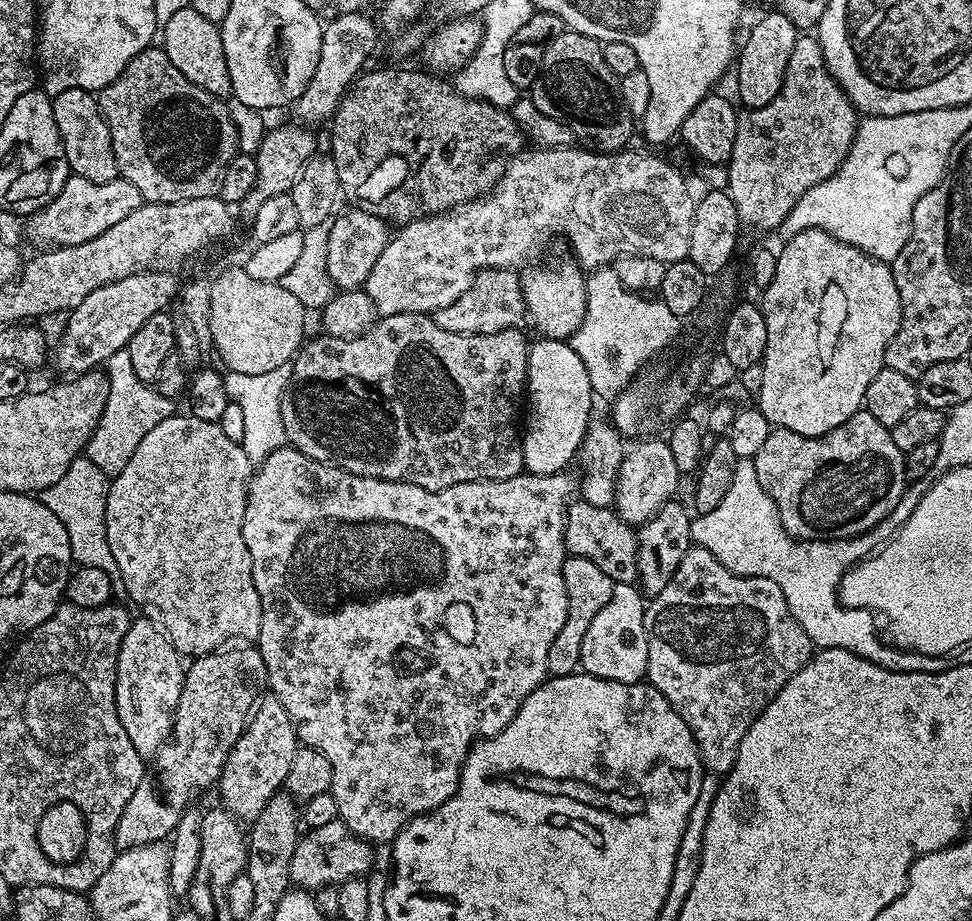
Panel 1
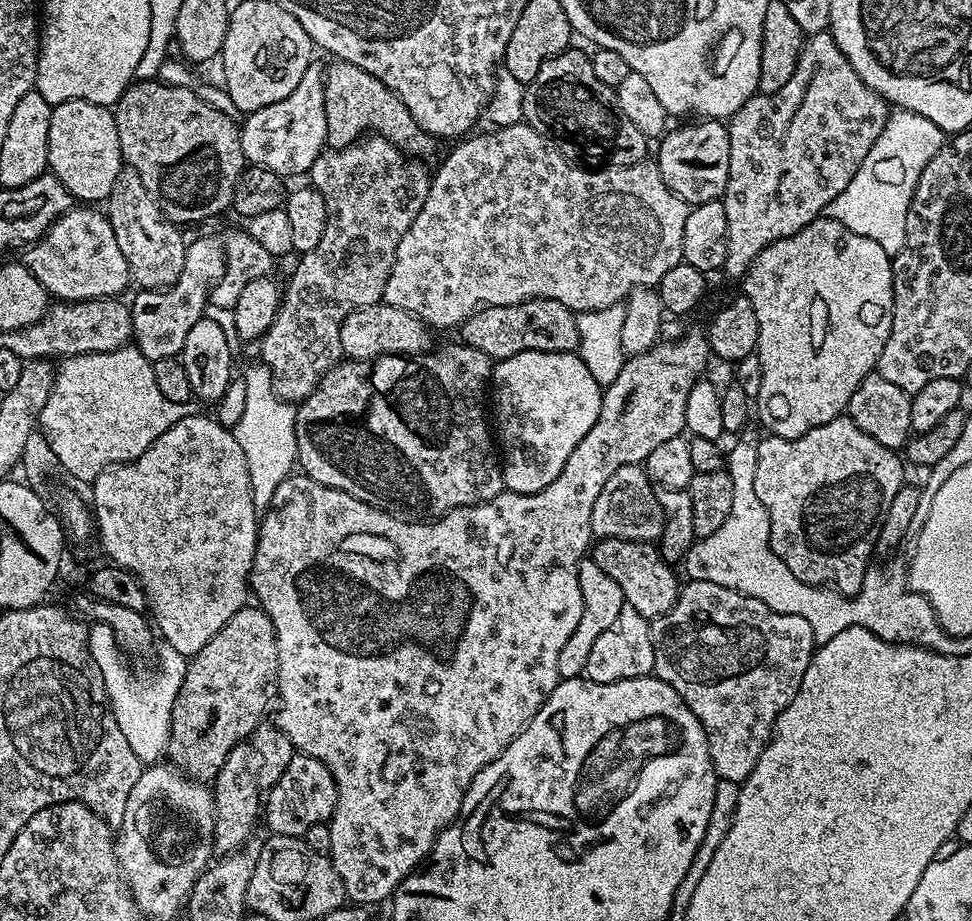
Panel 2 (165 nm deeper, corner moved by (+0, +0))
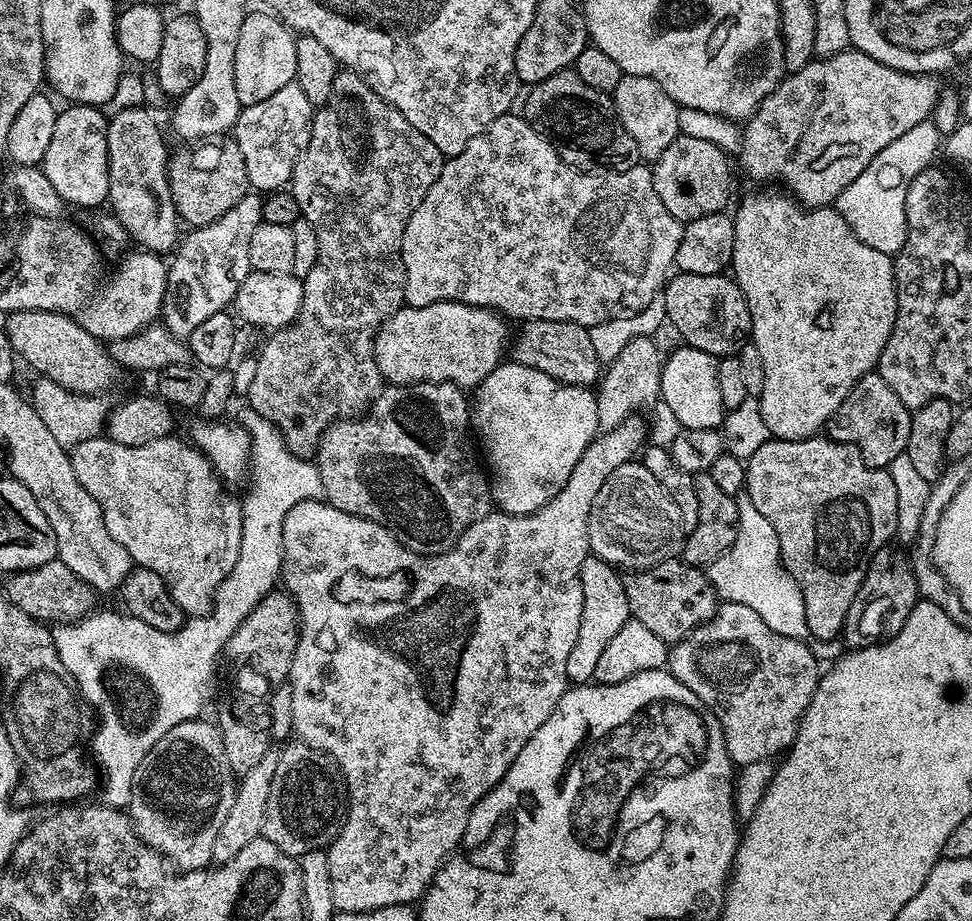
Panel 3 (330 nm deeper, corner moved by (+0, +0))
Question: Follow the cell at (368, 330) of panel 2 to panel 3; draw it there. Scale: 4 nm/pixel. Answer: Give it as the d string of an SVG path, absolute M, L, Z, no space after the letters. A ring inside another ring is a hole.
M434 302L430 306L399 308L376 330L374 354L381 377L388 384L457 384L465 390L475 389L506 356L510 344L509 321L490 308L475 308L462 302Z

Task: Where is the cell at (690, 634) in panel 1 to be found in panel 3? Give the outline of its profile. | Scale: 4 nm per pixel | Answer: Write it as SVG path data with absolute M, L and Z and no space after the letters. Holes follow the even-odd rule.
M724 602L717 607L716 613L705 624L698 625L686 638L682 638L676 644L671 645L666 668L674 678L678 678L678 682L682 682L682 686L690 686L690 690L694 690L694 694L698 694L698 698L702 698L704 705L712 711L714 718L718 718L718 722L722 726L726 750L730 754L733 765L760 766L767 761L764 760L767 756L777 755L776 757L779 757L781 753L792 747L806 706L810 706L810 698L814 698L814 690L820 681L822 667L820 668L821 661L815 651L811 647L807 648L808 646L805 641L786 638L786 634L778 634L774 630L770 630L770 626L766 626L766 622L762 622L762 618L758 618L758 614L754 614L754 610L750 610L750 606Z

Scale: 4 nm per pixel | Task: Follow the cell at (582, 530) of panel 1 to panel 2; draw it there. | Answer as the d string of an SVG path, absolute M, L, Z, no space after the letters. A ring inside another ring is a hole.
M600 538L595 541L590 552L590 559L598 562L618 586L622 586L622 594L627 607L638 610L638 614L655 618L664 616L680 596L681 581L676 581L673 565L662 558L659 547L655 543L623 540L622 538Z

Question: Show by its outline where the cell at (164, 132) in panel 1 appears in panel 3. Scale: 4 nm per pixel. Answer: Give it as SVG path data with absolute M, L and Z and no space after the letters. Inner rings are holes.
M228 138L224 142L224 148L219 148L216 142L200 142L189 147L192 148L189 152L173 151L168 161L172 202L176 205L179 219L192 228L201 228L222 218L234 202L249 195L250 185L242 150L238 150L235 139Z

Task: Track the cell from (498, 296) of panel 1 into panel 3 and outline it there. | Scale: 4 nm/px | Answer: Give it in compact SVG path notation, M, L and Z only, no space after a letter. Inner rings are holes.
M529 320L519 325L520 333L515 333L510 344L510 356L522 366L542 370L563 384L586 388L595 385L602 375L602 365L598 354L594 354L594 345L590 343L587 328L574 322L557 320Z

